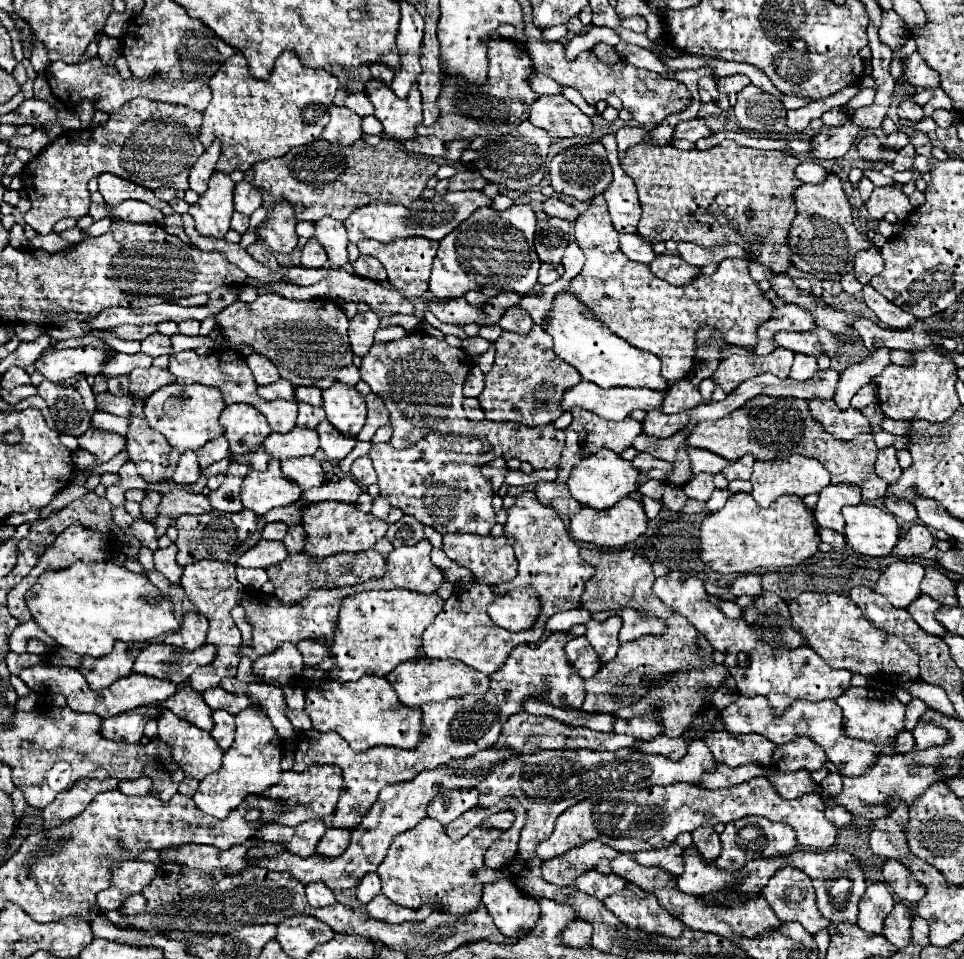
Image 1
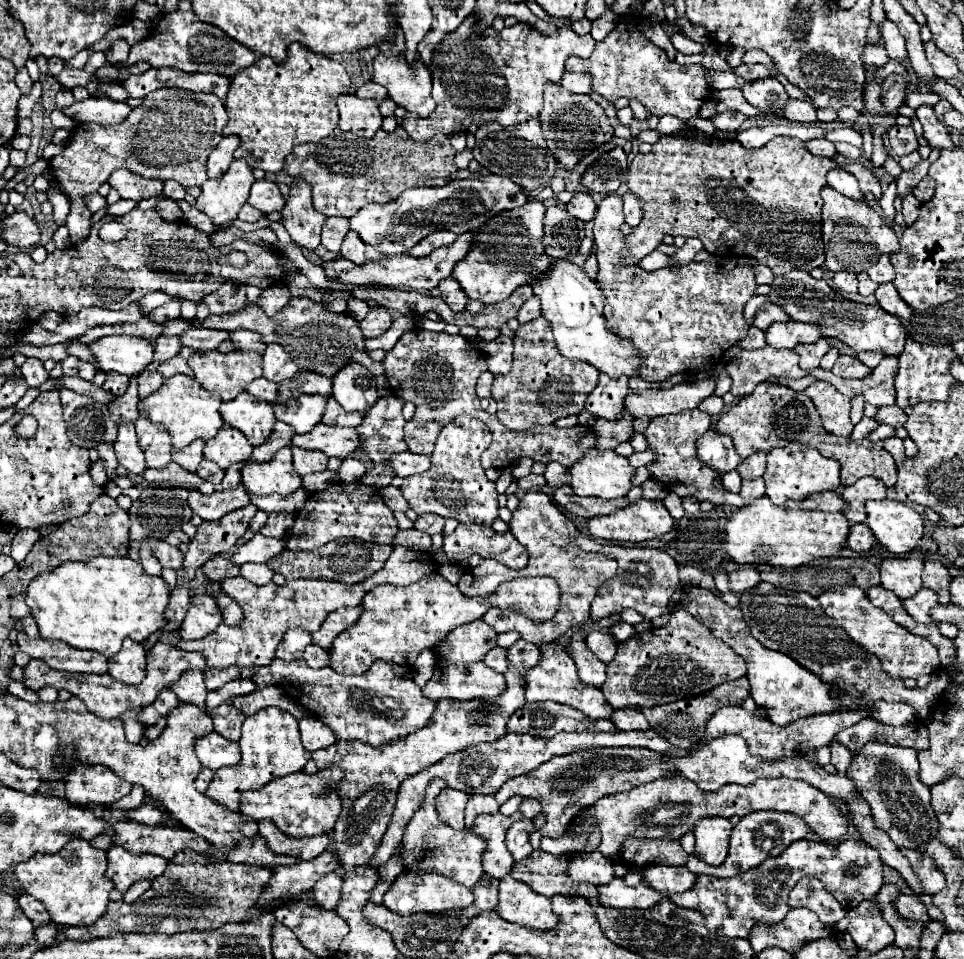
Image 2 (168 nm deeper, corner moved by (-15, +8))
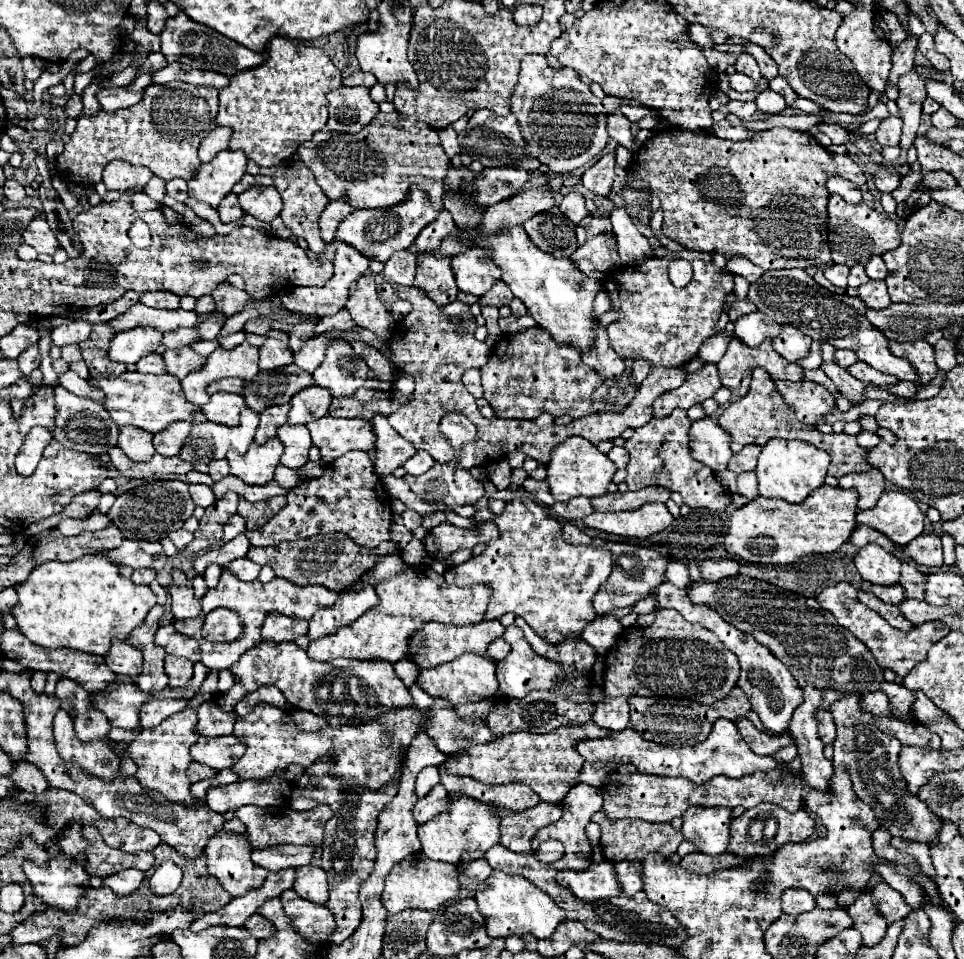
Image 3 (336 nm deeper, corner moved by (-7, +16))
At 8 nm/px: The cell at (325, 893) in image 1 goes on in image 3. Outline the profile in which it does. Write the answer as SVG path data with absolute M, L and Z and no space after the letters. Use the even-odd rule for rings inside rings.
M302 866L296 874L294 890L310 902L326 904L328 900L328 874L320 866Z

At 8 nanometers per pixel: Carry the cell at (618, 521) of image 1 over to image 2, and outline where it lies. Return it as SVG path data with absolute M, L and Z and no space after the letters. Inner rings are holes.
M640 500L612 516L594 516L588 520L590 536L620 542L644 542L666 534L674 524L662 502Z

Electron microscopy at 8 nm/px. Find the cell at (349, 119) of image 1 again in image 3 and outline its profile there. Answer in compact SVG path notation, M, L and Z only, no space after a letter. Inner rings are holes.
M340 86L328 92L330 118L326 128L332 132L360 132L378 114L378 104L364 86Z

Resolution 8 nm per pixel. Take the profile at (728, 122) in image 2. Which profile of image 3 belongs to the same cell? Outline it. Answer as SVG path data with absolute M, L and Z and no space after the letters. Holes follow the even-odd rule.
M730 100L728 102L728 112L736 114L738 118L748 118L756 112L756 104L754 102L740 102L740 100Z

